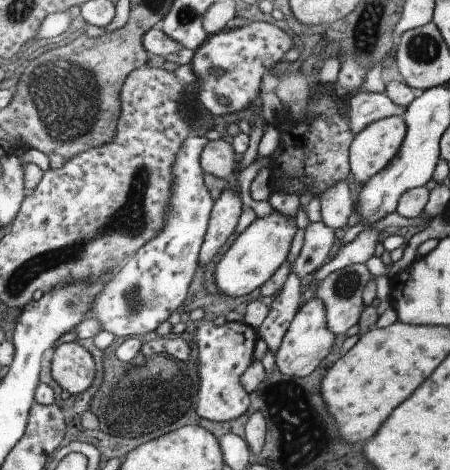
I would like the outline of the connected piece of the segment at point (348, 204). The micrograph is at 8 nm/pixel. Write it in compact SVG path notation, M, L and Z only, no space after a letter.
M340 180L338 184L324 190L319 197L322 222L334 230L346 226L350 214L354 212L354 200L348 182Z

